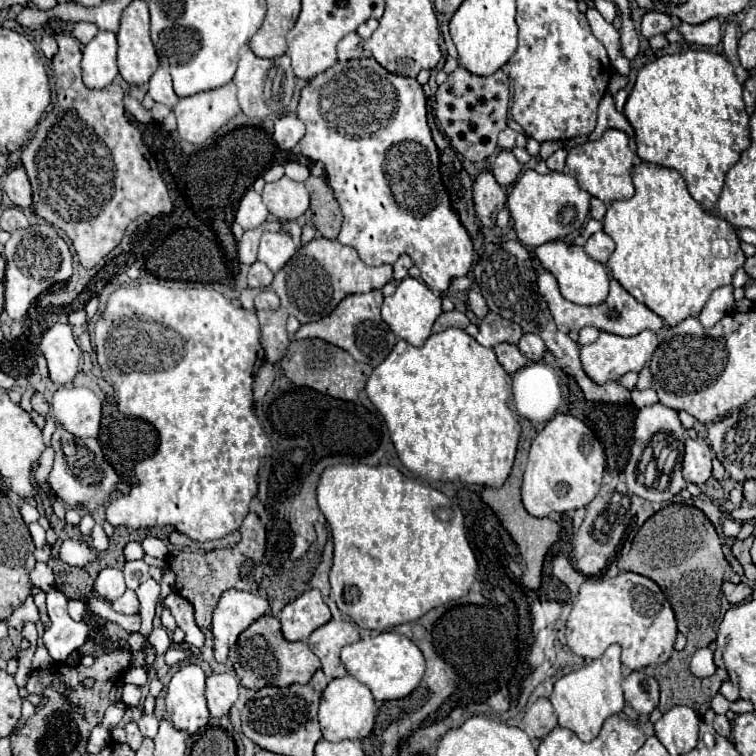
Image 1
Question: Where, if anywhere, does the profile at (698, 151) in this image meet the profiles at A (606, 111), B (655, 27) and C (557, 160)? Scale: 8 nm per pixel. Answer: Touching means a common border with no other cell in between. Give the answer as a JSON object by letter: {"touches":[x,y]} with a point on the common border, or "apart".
{"A":{"touches":[630,124]},"B":"apart","C":"apart"}

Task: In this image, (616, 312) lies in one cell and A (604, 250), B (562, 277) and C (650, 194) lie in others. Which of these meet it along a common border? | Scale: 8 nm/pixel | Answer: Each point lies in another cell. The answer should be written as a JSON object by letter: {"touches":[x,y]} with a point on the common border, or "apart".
{"A":"apart","B":{"touches":[575,302]},"C":{"touches":[638,300]}}

